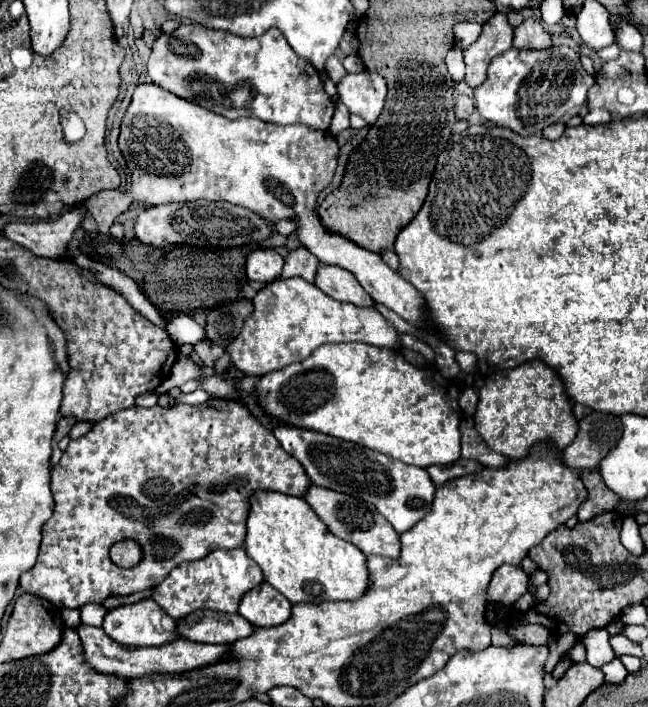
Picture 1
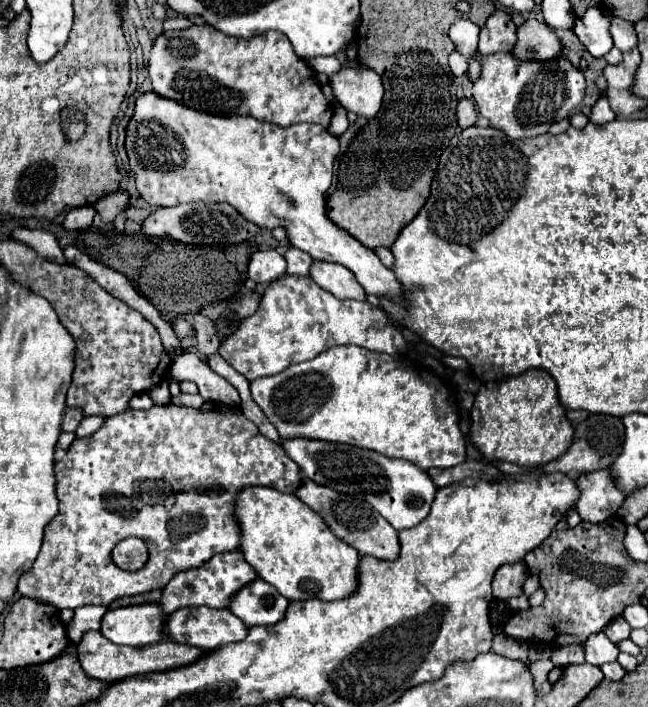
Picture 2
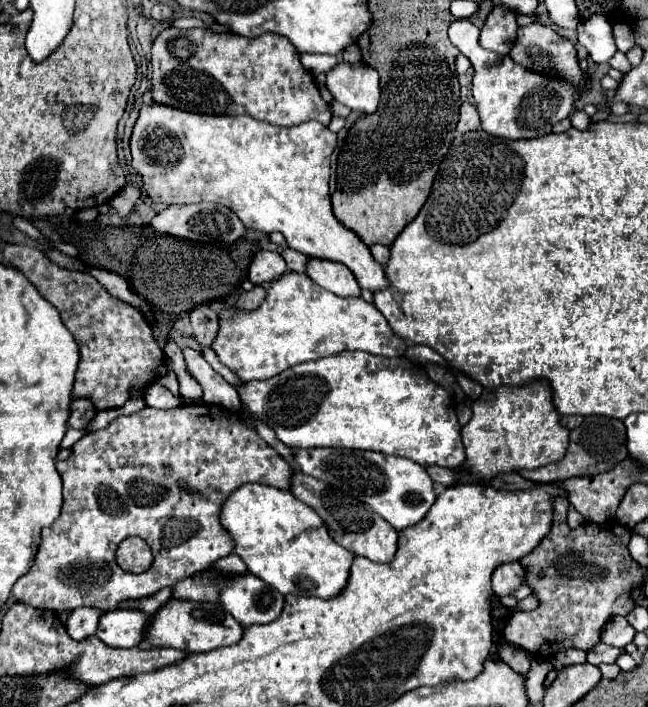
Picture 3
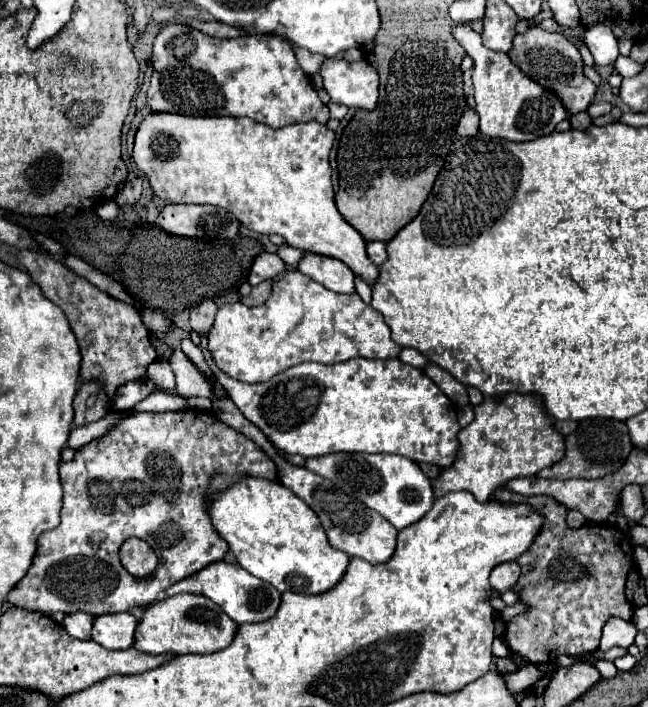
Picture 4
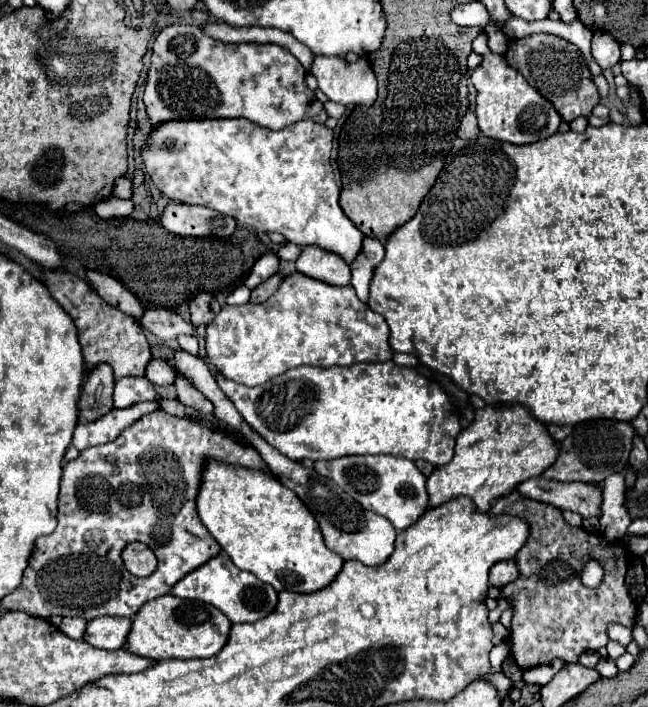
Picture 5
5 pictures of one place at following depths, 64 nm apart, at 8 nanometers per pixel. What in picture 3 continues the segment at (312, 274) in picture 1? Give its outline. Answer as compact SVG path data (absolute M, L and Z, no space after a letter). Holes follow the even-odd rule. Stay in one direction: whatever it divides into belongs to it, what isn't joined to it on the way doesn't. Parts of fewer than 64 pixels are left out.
M286 248L286 250L282 252L282 256L284 256L284 260L286 260L286 264L288 264L288 268L290 268L292 272L306 272L308 256L304 256L302 252L296 252L296 250L292 250L292 248Z

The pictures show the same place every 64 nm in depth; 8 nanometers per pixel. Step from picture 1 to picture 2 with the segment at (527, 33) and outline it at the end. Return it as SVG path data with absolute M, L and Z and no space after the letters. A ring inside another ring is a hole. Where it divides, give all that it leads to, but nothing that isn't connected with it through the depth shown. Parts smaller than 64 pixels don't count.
M526 20L518 28L518 40L512 54L520 60L552 60L562 54L560 38L544 22Z

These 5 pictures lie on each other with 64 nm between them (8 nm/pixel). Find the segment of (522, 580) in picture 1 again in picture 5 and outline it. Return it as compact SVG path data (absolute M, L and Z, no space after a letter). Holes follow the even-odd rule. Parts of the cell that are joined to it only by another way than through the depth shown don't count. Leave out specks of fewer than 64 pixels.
M504 560L504 562L492 566L492 570L490 570L490 586L504 588L512 580L516 580L516 576L518 576L516 562L514 560Z

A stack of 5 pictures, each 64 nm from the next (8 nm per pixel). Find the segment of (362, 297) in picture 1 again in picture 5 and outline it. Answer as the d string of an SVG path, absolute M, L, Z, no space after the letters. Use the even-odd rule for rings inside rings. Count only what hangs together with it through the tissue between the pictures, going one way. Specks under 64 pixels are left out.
M318 246L302 248L302 254L296 260L296 268L298 272L332 286L348 286L352 278L350 266L340 256Z

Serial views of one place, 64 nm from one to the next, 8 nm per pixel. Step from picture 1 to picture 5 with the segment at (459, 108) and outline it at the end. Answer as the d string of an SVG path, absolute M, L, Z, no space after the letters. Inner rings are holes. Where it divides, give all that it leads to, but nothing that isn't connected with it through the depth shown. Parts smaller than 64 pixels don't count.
M468 110L468 112L464 114L464 120L460 122L458 136L460 136L462 140L472 140L472 138L476 138L478 134L480 134L480 130L478 130L478 122L476 122L476 114L474 114L472 110Z

